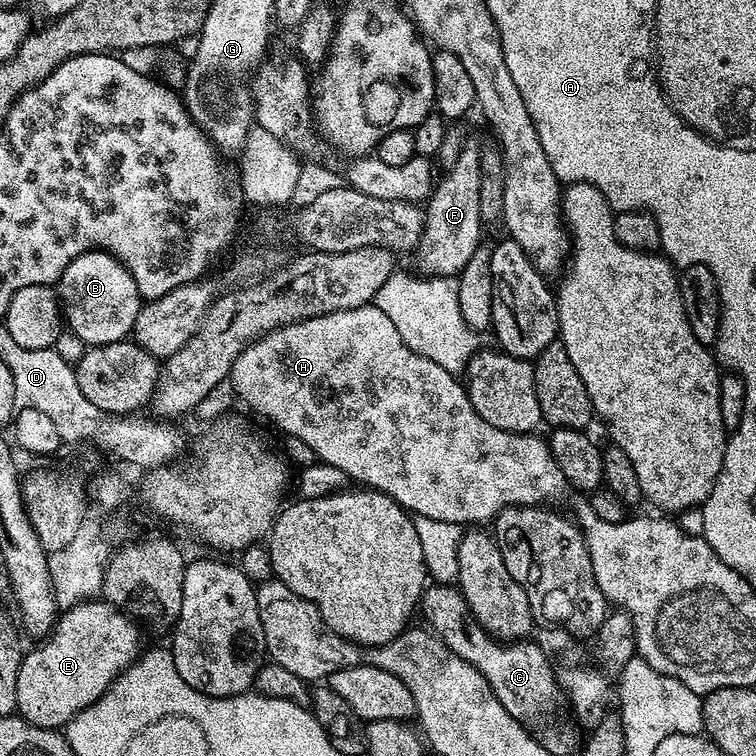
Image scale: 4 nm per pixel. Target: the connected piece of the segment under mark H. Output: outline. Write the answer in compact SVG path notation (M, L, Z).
M375 303L363 304L354 310L338 310L330 314L299 320L260 336L247 344L232 364L230 388L233 393L237 392L254 411L261 412L262 415L273 420L282 431L286 432L287 437L304 442L317 461L340 467L349 481L357 480L360 483L357 485L384 492L390 498L397 500L409 513L424 515L427 519L438 519L439 522L461 526L480 526L483 525L480 524L483 520L491 521L504 508L509 508L513 504L552 506L557 503L555 500L562 499L570 492L562 470L558 470L558 462L554 462L550 454L547 439L539 440L536 437L538 435L527 432L507 432L504 429L496 429L485 419L480 418L474 406L471 405L470 398L465 392L465 385L458 379L457 373L442 370L438 362L430 362L430 358L410 350L410 346L402 342L402 334L394 330L394 322L390 322L390 318L386 318L386 314L376 308Z

